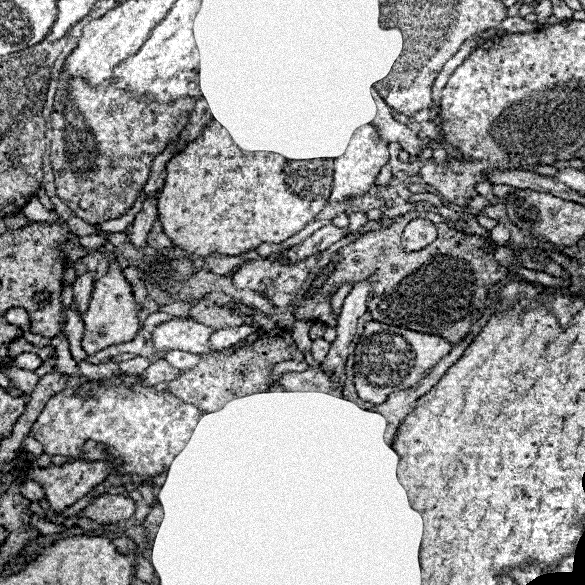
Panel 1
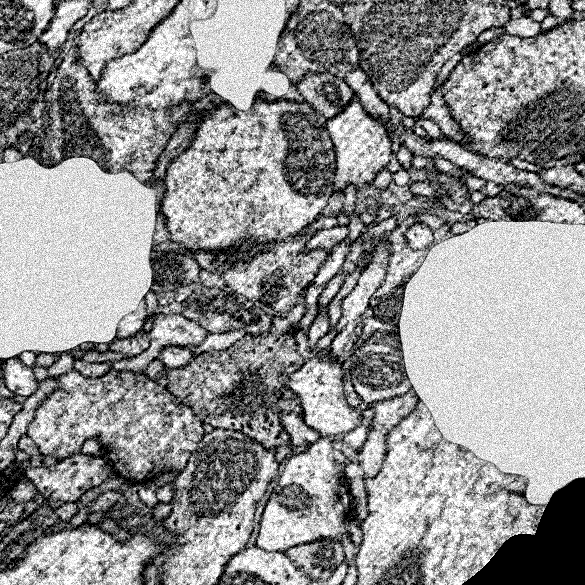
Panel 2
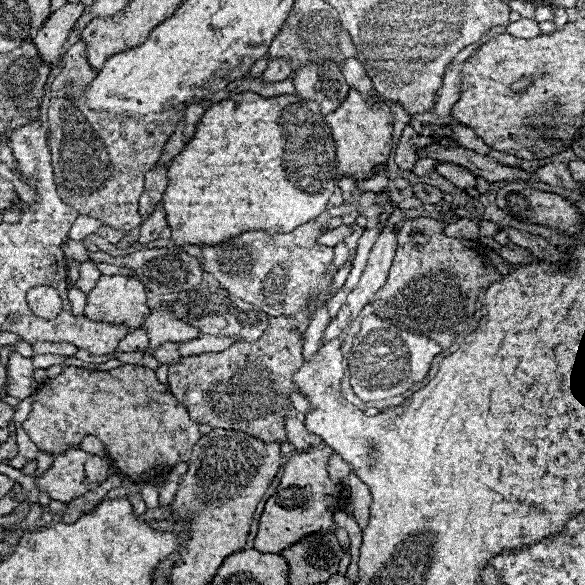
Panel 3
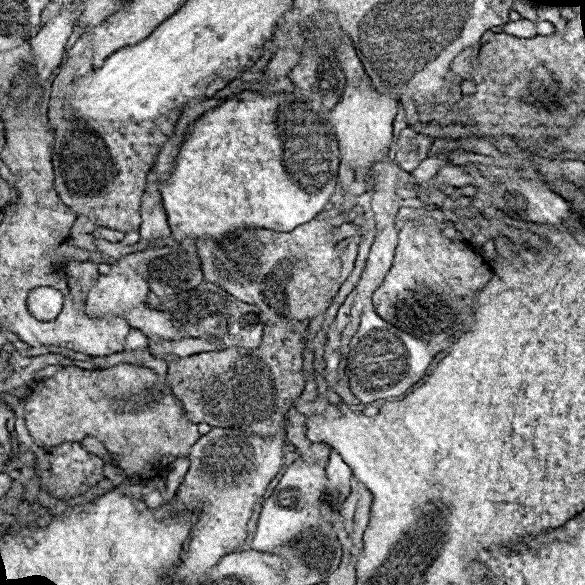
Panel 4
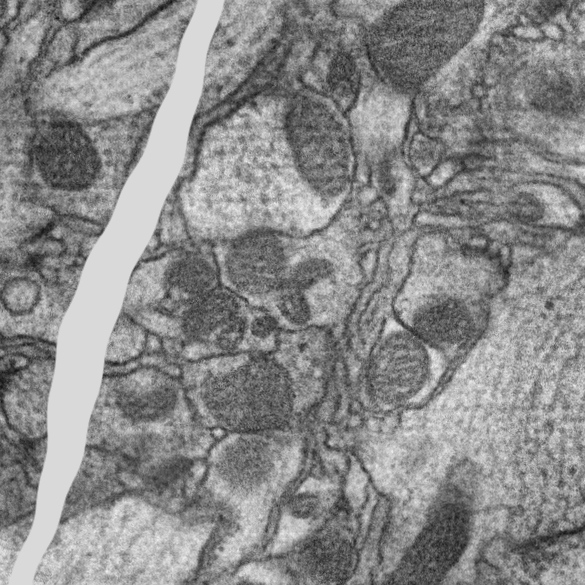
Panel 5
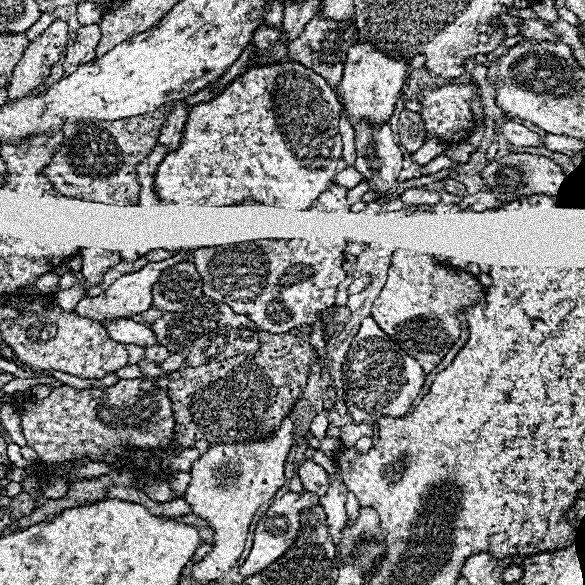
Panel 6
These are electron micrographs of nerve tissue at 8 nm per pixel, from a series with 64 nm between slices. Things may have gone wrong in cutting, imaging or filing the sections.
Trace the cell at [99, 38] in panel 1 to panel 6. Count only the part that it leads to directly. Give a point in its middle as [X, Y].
[133, 11]

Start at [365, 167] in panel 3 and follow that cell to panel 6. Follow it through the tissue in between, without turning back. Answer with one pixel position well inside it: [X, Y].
[372, 82]

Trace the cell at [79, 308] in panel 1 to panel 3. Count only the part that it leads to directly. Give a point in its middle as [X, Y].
[89, 273]

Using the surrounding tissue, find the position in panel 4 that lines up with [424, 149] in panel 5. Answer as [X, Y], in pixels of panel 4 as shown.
[410, 144]

